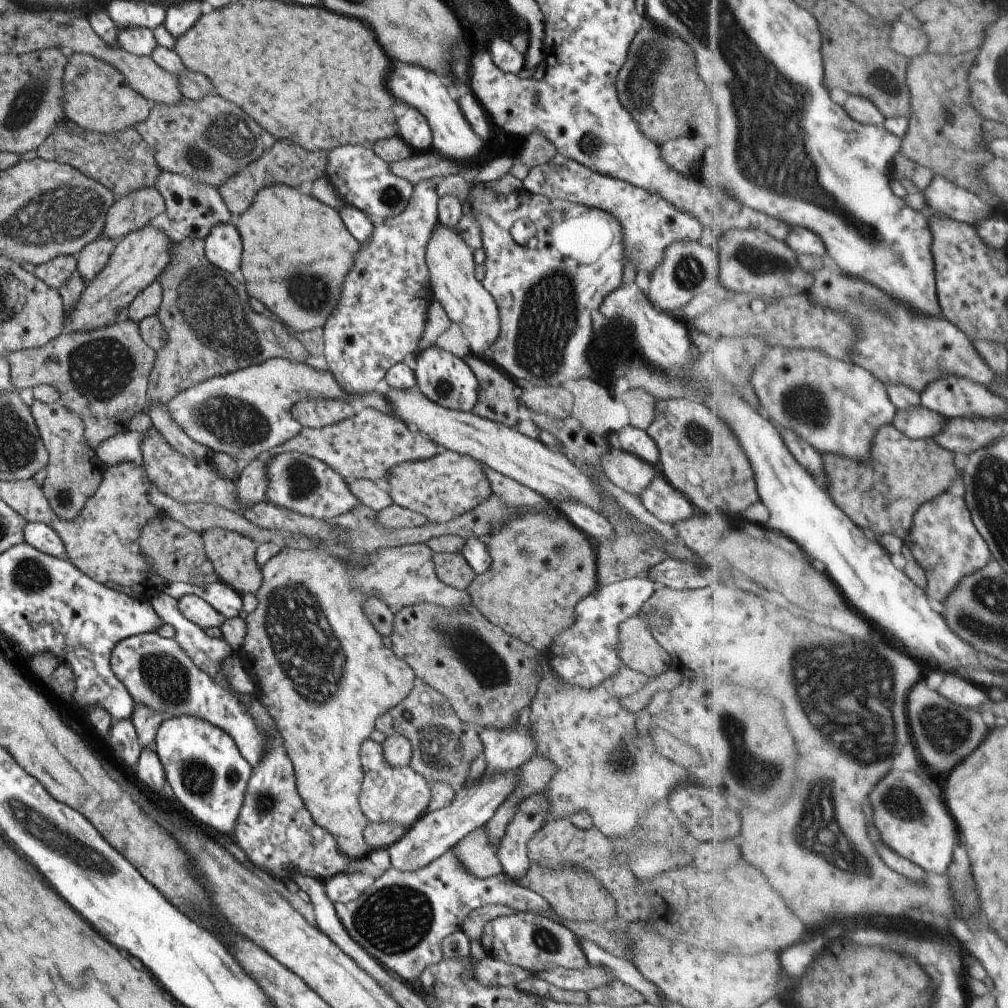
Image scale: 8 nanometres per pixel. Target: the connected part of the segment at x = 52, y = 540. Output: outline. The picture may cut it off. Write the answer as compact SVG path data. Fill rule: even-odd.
M27 521L23 526L23 540L47 556L61 558L61 560L68 558L59 536L45 524Z

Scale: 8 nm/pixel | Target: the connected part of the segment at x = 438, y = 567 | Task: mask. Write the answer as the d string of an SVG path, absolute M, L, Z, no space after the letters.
M433 553L431 562L437 578L453 590L466 591L474 579L475 574L461 553Z

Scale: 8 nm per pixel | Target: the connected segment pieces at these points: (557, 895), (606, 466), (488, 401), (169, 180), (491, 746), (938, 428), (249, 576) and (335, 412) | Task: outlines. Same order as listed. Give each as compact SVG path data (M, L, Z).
M529 861L527 872L523 878L515 880L521 888L529 889L539 894L553 913L560 918L567 918L573 922L607 922L615 916L615 900L603 890L603 886L591 874L581 868L567 866L559 870L551 870Z
M615 447L605 452L601 470L607 480L633 495L639 494L643 486L647 486L649 480L653 480L653 476L657 474L656 467Z
M469 355L463 362L469 366L479 384L477 402L471 412L485 420L514 427L519 422L517 382L505 378L490 362L480 356Z
M160 170L159 176L155 180L154 188L161 194L161 198L164 200L165 216L171 222L171 228L179 232L181 236L195 241L204 240L213 226L225 224L228 221L232 222L234 219L227 208L225 208L218 190L213 188L211 184L195 182L195 180L187 178L187 176Z
M526 711L517 716L513 726L507 726L505 730L495 728L481 728L478 736L482 744L482 753L485 756L483 776L495 776L495 774L507 774L521 764L527 762L535 754L535 732L531 738L531 732L527 728Z
M919 405L917 408L897 410L893 424L910 439L923 439L941 434L947 428L949 417Z
M217 527L205 530L200 533L200 537L205 556L211 562L213 572L217 574L220 581L231 586L239 595L243 595L245 592L252 592L255 595L262 582L262 570L255 562L256 544L237 532Z
M316 398L291 406L291 416L302 426L312 429L341 422L355 416L356 408L342 400Z

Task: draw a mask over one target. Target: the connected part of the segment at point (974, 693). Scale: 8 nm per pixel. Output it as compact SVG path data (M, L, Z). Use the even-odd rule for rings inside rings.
M947 672L937 691L951 702L957 702L967 708L979 708L983 702L987 702L987 694L979 686L971 684L969 680L961 678L957 673Z

